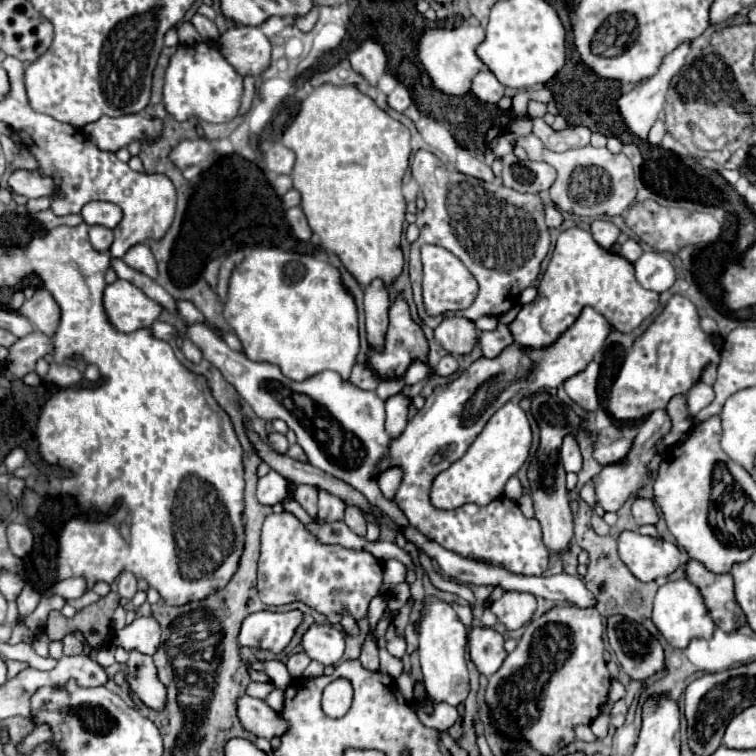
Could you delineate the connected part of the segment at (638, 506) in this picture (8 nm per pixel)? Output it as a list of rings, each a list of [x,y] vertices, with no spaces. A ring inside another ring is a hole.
[[[635,497],[631,505],[631,513],[639,525],[655,525],[657,523],[657,509],[651,499]]]

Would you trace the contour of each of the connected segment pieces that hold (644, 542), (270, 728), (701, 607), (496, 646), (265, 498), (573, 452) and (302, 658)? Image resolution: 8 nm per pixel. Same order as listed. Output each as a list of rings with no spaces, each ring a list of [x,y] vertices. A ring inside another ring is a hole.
[[[623,531],[617,537],[617,553],[639,581],[667,577],[681,565],[681,551],[677,545],[637,531]]]
[[[249,695],[237,699],[237,719],[245,731],[265,739],[281,737],[287,731],[287,721],[283,717],[277,717],[265,701]]]
[[[689,579],[669,581],[659,587],[655,595],[655,605],[653,605],[653,623],[659,629],[659,633],[665,637],[665,641],[677,649],[687,647],[689,641],[695,637],[711,637],[715,629],[699,589]]]
[[[471,627],[469,629],[469,643],[471,643],[471,659],[477,665],[479,673],[493,675],[503,659],[507,657],[503,649],[503,635],[499,635],[491,627]]]
[[[271,469],[265,477],[259,479],[257,499],[263,505],[275,505],[287,497],[287,485],[289,485],[289,481],[285,477],[281,477],[279,473],[273,473],[273,469]]]
[[[567,435],[567,437],[565,437],[565,441],[563,441],[563,445],[561,445],[559,457],[561,457],[563,469],[565,469],[567,473],[579,473],[579,469],[581,469],[581,451],[579,451],[577,441],[575,441],[573,435]]]
[[[301,651],[301,653],[297,653],[297,655],[291,655],[289,661],[287,661],[289,675],[291,675],[293,679],[299,679],[299,677],[303,675],[303,669],[305,669],[307,665],[309,665],[309,661],[307,661],[307,653],[305,653],[305,651]]]

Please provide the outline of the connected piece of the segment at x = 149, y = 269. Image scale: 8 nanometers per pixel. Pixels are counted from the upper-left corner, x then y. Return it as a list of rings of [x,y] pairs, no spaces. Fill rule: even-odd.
[[[147,243],[133,245],[133,249],[129,249],[129,253],[125,253],[123,261],[129,267],[133,267],[133,269],[145,273],[145,275],[149,275],[151,279],[157,277],[157,263],[155,263],[155,257],[153,257],[153,253],[151,253],[151,249],[149,249]]]

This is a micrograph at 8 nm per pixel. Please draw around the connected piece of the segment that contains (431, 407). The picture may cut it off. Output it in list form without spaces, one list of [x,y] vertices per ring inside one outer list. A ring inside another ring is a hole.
[[[585,307],[575,325],[551,347],[533,351],[513,343],[499,357],[479,357],[451,383],[437,385],[427,397],[425,407],[407,423],[405,431],[397,439],[389,441],[385,457],[377,463],[377,475],[391,467],[399,467],[403,471],[403,479],[393,501],[401,507],[409,525],[461,557],[499,565],[513,573],[543,575],[549,551],[541,541],[539,521],[527,519],[515,501],[501,497],[485,507],[468,503],[455,510],[441,511],[429,501],[429,483],[465,453],[503,403],[515,397],[531,397],[545,387],[561,387],[565,379],[583,371],[593,357],[605,350],[609,331],[611,327],[607,319],[593,307]]]

